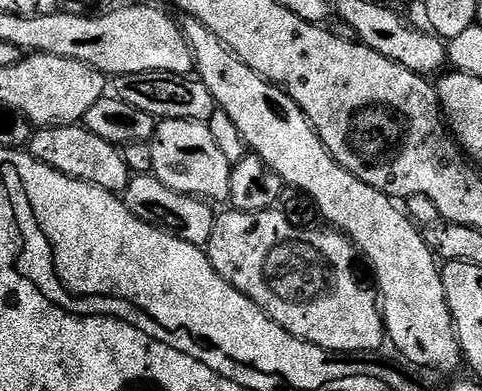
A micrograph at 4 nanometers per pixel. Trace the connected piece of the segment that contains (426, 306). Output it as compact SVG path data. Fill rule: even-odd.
M193 18L185 22L187 24L183 23L181 29L186 35L186 41L190 43L197 79L201 80L204 86L208 86L215 105L226 112L228 118L232 118L232 122L236 122L236 130L240 130L247 149L253 155L259 156L282 179L283 185L305 194L310 200L314 199L313 207L330 223L327 225L333 226L342 235L347 236L364 257L365 263L366 260L370 263L370 268L378 279L376 291L380 297L382 323L386 325L389 343L419 370L435 368L438 372L454 372L458 367L463 367L462 347L448 306L442 270L418 225L391 197L360 182L360 178L344 170L330 157L330 151L314 133L314 127L310 125L300 106L296 106L296 102L292 102L292 98L288 98L286 92L275 84L268 83L262 76L257 76L248 66L244 66L244 62L240 62L229 48L222 45L220 38L216 38L216 34L208 30L208 26Z

